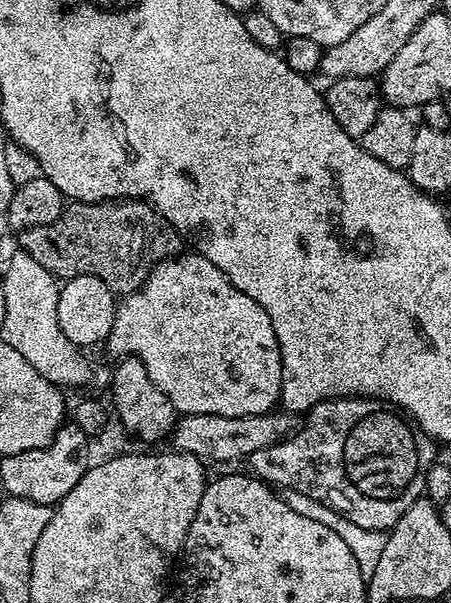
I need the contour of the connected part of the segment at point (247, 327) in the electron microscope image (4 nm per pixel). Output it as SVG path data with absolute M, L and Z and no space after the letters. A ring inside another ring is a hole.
M183 253L176 259L166 259L162 263L156 264L152 273L146 278L146 283L139 291L133 291L130 295L125 296L117 304L115 309L115 321L112 322L111 333L105 339L105 346L110 346L110 351L114 357L129 357L138 359L148 369L148 377L172 401L175 412L182 415L195 415L196 413L216 413L220 417L248 417L249 415L264 415L267 411L275 410L282 394L282 358L280 357L280 345L276 341L276 333L272 329L272 321L268 313L252 297L240 293L228 281L212 261L208 261L202 255L197 253Z

